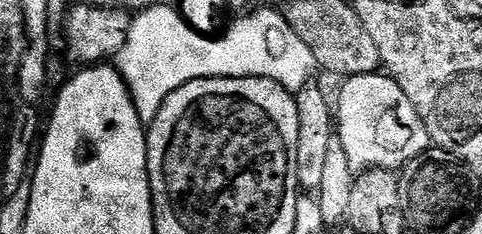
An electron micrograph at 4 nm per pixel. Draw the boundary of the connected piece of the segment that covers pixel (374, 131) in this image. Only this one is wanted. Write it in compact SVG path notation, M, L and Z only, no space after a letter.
M386 74L352 76L336 96L336 135L343 142L348 162L355 173L370 169L401 170L412 158L431 147L430 135L416 114L416 106L408 102L408 94Z

